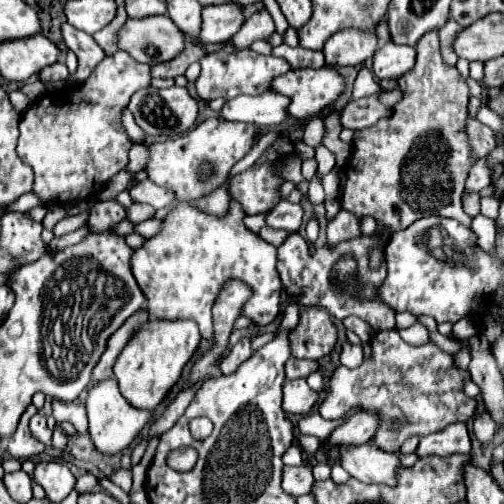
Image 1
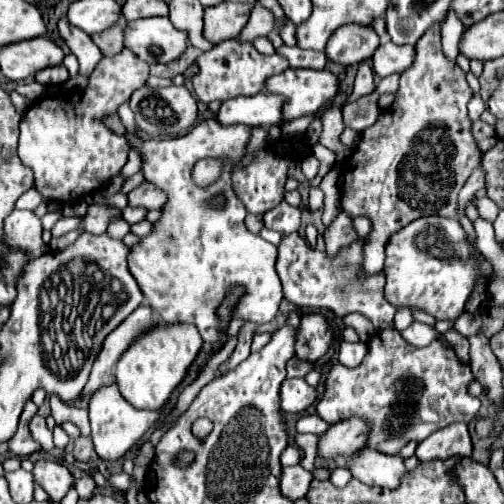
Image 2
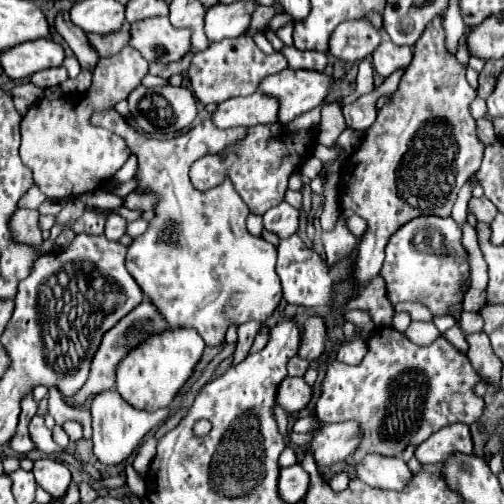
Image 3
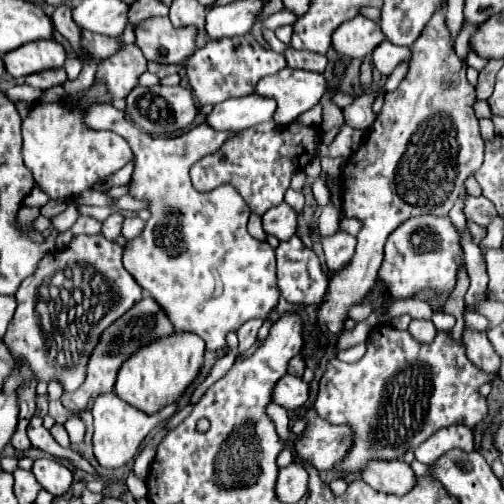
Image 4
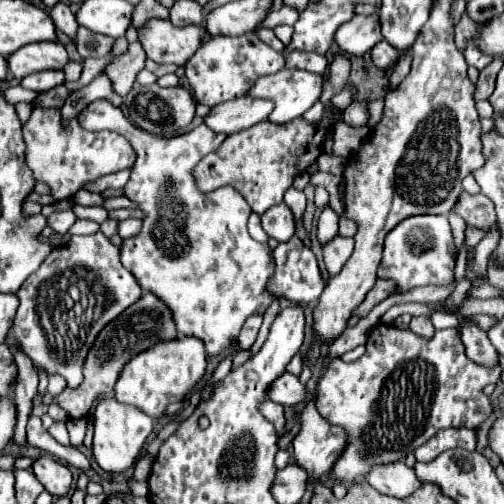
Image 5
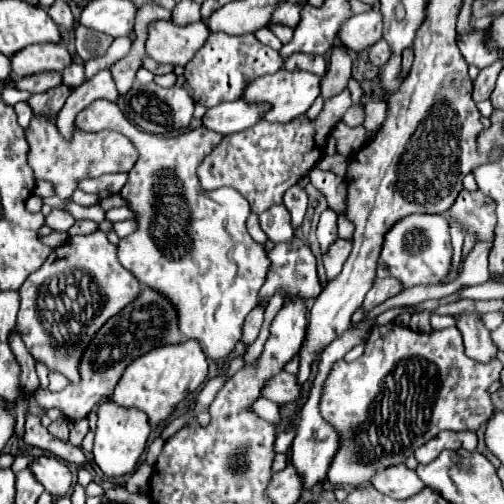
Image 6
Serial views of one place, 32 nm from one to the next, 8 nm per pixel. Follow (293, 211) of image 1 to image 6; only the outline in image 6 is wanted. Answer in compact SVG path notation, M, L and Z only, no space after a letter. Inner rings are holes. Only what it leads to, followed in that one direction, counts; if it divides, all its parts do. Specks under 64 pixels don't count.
M280 204L280 206L264 212L262 214L262 230L276 244L290 242L294 237L294 229L290 226L290 220L288 220L288 210Z

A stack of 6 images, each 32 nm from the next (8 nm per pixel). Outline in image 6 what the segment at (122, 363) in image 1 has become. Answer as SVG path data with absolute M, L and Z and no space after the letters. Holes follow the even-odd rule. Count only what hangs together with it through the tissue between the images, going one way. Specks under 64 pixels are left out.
M184 340L174 346L156 348L156 352L148 352L148 356L140 356L134 364L128 366L128 372L116 384L112 402L122 408L136 408L148 414L150 426L158 428L168 416L172 416L176 404L180 404L188 394L192 394L208 376L206 356L196 344L196 340Z

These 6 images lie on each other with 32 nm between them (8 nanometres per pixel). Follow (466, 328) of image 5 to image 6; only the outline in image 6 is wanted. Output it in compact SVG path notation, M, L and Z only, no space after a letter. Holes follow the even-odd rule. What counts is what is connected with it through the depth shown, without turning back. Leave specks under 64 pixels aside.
M478 312L472 314L460 314L456 318L456 328L460 328L464 336L466 354L474 360L492 360L496 356L496 344L490 338L490 330L484 326L482 316Z

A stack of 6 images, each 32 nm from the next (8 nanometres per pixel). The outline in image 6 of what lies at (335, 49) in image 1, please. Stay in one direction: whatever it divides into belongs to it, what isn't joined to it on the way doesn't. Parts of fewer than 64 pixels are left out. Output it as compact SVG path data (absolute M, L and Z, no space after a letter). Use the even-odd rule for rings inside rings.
M372 6L368 12L350 16L340 28L340 40L348 50L366 50L382 38L382 12Z

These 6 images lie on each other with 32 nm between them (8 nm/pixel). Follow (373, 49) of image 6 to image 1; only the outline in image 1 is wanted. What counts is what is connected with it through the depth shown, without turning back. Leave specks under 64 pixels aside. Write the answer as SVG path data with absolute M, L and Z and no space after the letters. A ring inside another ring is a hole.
M386 42L374 54L374 74L382 78L400 78L404 72L412 70L416 62L416 50L412 46L398 46L394 42Z

